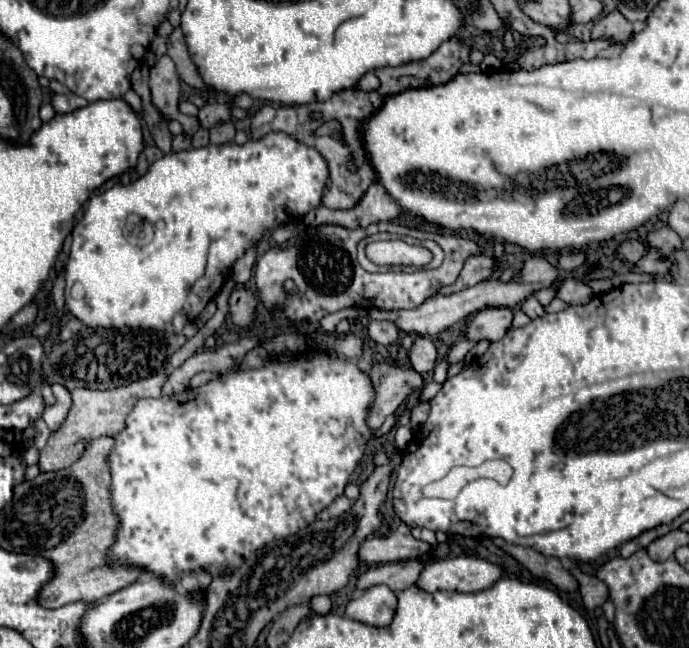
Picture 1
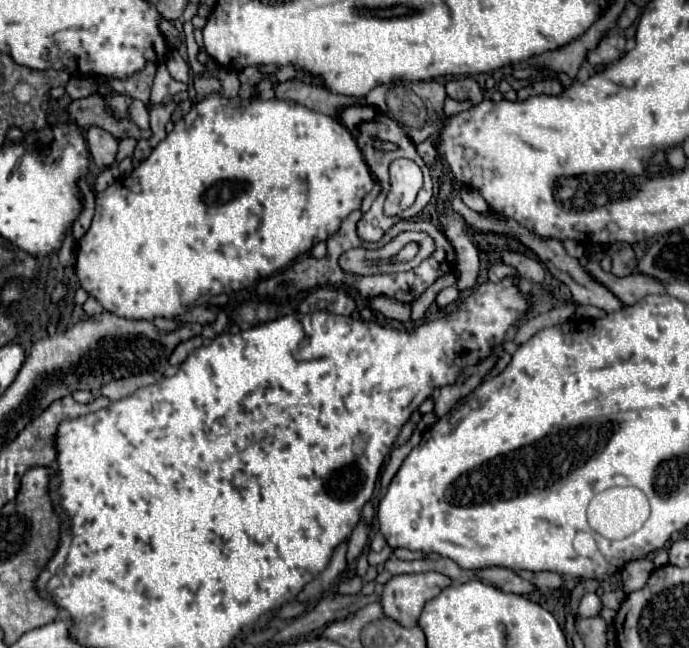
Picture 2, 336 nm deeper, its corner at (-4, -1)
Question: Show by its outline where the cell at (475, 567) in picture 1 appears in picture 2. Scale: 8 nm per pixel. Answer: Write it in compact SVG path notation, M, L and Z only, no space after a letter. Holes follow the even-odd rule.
M439 571L397 575L387 581L381 593L383 613L401 625L415 625L425 601L439 595L443 587L449 587L451 579Z

